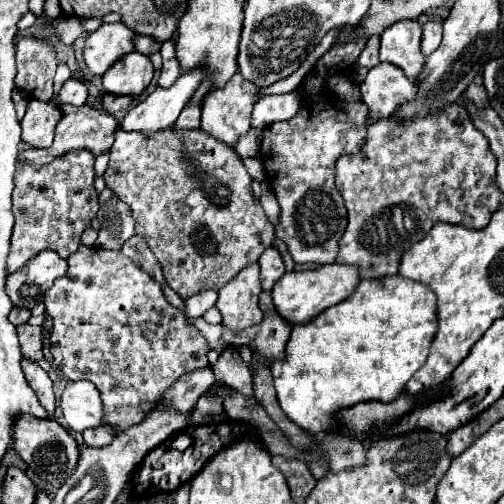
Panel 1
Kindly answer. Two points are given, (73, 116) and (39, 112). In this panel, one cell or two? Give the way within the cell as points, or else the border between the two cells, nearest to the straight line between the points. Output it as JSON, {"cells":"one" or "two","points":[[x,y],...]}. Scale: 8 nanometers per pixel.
{"cells":"two","points":[[25,146],[37,149],[48,149],[49,147],[51,147],[54,141],[54,132],[56,126],[62,119],[62,111],[59,105]]}

